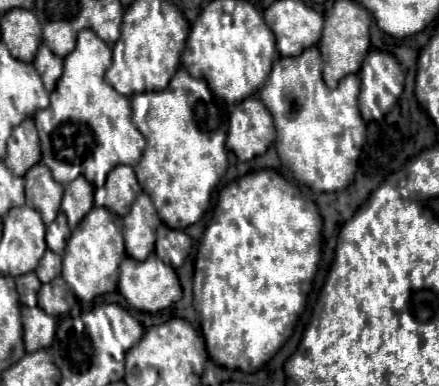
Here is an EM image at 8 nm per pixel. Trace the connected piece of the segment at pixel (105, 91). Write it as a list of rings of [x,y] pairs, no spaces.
[[[80,30],[74,52],[64,58],[64,74],[60,76],[56,90],[50,94],[50,106],[46,114],[40,110],[34,116],[42,142],[42,160],[46,164],[52,162],[52,144],[42,138],[42,130],[60,128],[62,132],[66,132],[66,144],[72,144],[70,148],[74,150],[74,156],[78,156],[74,158],[74,164],[82,168],[83,162],[82,174],[96,188],[104,186],[104,180],[114,166],[136,166],[146,146],[144,136],[132,122],[130,100],[126,96],[120,96],[104,80],[108,64],[112,64],[110,46],[92,30]]]

